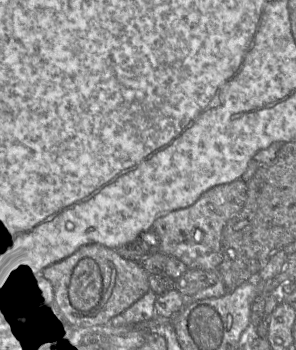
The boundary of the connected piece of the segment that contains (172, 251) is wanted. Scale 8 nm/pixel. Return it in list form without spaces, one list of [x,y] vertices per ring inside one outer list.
[[[238,179],[209,189],[191,206],[160,215],[152,226],[159,237],[159,251],[178,258],[188,269],[217,271],[222,260],[222,229],[243,208],[246,193],[246,183]]]

